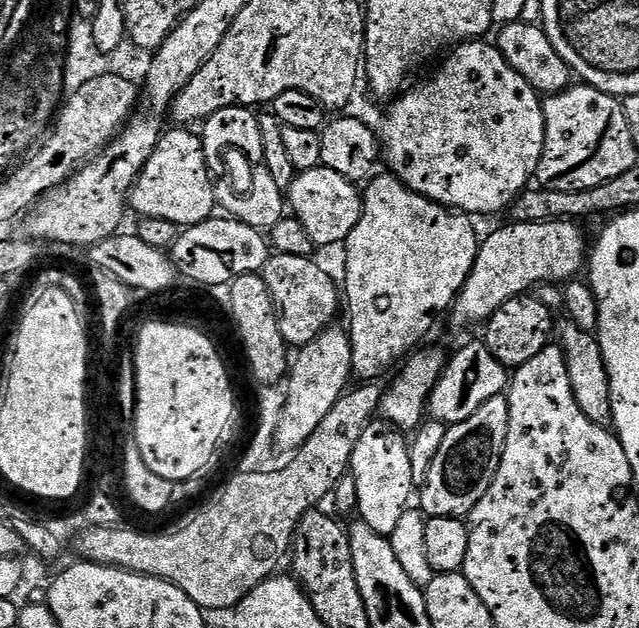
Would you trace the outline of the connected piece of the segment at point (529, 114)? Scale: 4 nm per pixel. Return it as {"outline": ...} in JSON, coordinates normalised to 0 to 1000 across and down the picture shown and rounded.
{"outline":[[[737,64],[712,72],[700,86],[704,88],[693,96],[692,107],[662,137],[645,139],[646,135],[643,135],[640,140],[631,142],[606,167],[612,169],[604,175],[604,189],[598,194],[598,207],[595,201],[595,232],[601,240],[603,263],[606,258],[610,263],[606,264],[609,275],[618,277],[634,296],[645,299],[645,306],[651,306],[678,322],[685,322],[692,328],[701,328],[706,334],[737,344],[779,341],[784,334],[787,339],[803,325],[804,317],[831,295],[833,285],[840,279],[854,221],[851,217],[851,178],[848,177],[850,158],[842,145],[833,140],[833,134],[826,134],[826,127],[820,127],[820,121],[814,121],[814,115],[808,115],[808,108],[801,108],[795,102],[795,96],[789,96],[778,72],[767,68],[765,73],[761,64]]]}

